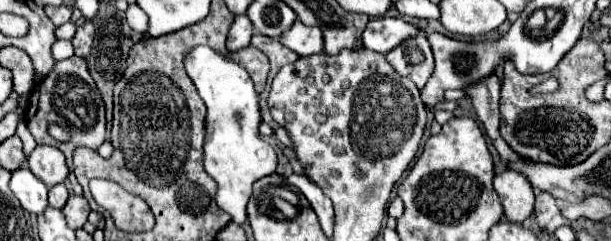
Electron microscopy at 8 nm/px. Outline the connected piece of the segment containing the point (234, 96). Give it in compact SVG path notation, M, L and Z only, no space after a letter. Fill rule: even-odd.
M207 45L191 49L185 57L185 69L207 105L203 163L205 171L217 181L217 205L233 217L233 222L241 225L253 183L267 177L277 167L275 149L267 145L257 131L261 123L259 95L245 67Z

